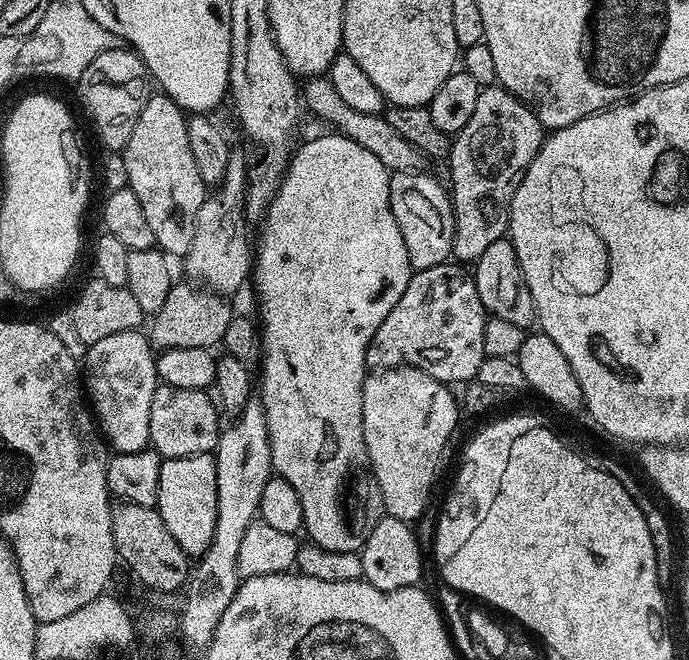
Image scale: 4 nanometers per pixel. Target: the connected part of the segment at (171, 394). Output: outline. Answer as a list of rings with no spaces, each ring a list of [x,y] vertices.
[[[157,383],[154,390],[154,402],[150,402],[150,438],[149,445],[161,456],[173,460],[186,458],[194,454],[212,452],[222,431],[222,416],[214,412],[213,405],[207,398],[204,390],[182,390],[182,386],[170,386]]]

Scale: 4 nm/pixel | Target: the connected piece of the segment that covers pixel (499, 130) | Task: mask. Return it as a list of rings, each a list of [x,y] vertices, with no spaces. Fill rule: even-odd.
[[[499,86],[481,87],[474,115],[470,117],[470,122],[466,122],[466,126],[462,126],[460,132],[455,133],[446,157],[448,176],[452,179],[450,195],[456,223],[452,256],[457,261],[475,262],[486,250],[486,246],[505,239],[508,231],[508,207],[512,204],[514,190],[518,190],[524,171],[544,145],[545,139],[545,128],[519,98]]]

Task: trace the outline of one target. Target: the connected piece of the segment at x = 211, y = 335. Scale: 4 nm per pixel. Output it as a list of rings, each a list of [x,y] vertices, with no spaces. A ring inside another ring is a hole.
[[[196,282],[188,284],[173,283],[170,294],[166,294],[166,302],[162,302],[162,310],[158,310],[152,317],[152,332],[150,343],[153,349],[163,350],[198,350],[215,349],[221,343],[226,328],[234,315],[234,309],[223,295],[207,286]]]

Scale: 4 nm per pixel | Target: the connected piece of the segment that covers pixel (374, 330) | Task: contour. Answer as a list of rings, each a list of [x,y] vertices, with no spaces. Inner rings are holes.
[[[339,134],[305,139],[304,145],[291,153],[288,168],[280,183],[280,189],[268,207],[260,228],[260,241],[254,244],[254,267],[250,280],[256,283],[256,296],[260,299],[260,318],[258,317],[258,352],[260,356],[260,376],[258,372],[258,399],[264,408],[264,417],[270,438],[270,454],[275,475],[280,476],[290,486],[294,486],[298,498],[302,502],[303,531],[308,532],[307,539],[311,543],[322,546],[322,550],[331,552],[359,552],[363,548],[370,530],[385,515],[384,503],[378,490],[378,482],[370,475],[366,442],[362,430],[362,390],[366,375],[366,354],[374,334],[378,334],[378,326],[386,322],[386,314],[394,310],[398,298],[406,290],[414,269],[406,258],[406,242],[402,242],[402,230],[398,230],[398,222],[394,222],[394,214],[390,206],[390,190],[388,181],[390,169],[382,166],[370,150],[358,146],[350,138]]]

